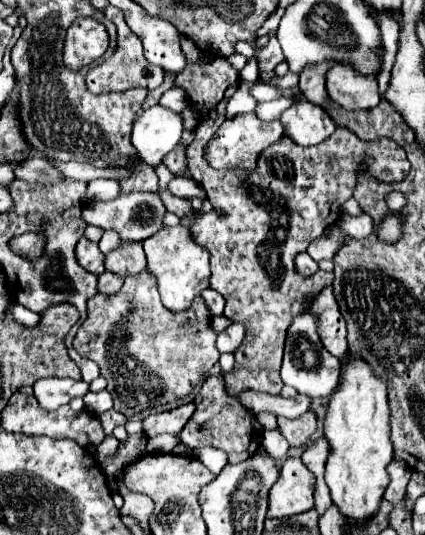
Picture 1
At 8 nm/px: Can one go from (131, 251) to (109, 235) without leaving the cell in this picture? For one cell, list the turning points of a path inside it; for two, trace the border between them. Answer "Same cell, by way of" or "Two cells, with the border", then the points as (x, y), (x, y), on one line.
Two cells, with the border (105, 255), (108, 254), (108, 252), (111, 252), (115, 247), (118, 247), (121, 244), (121, 241)

